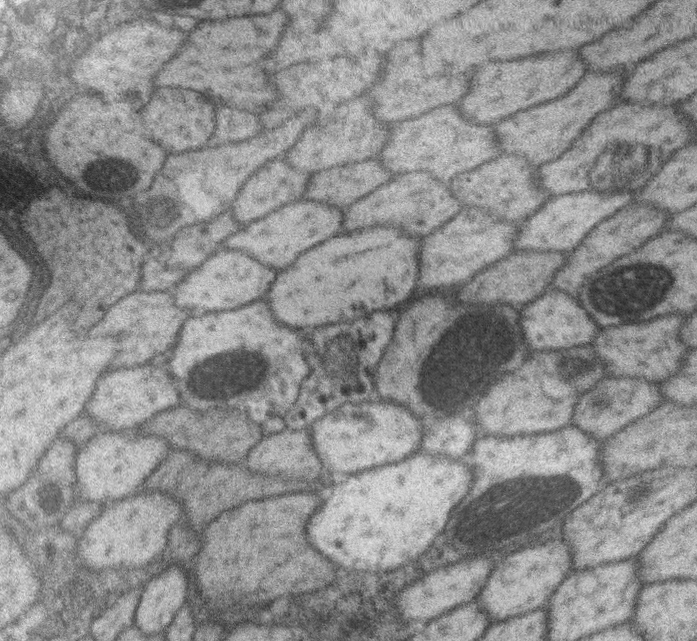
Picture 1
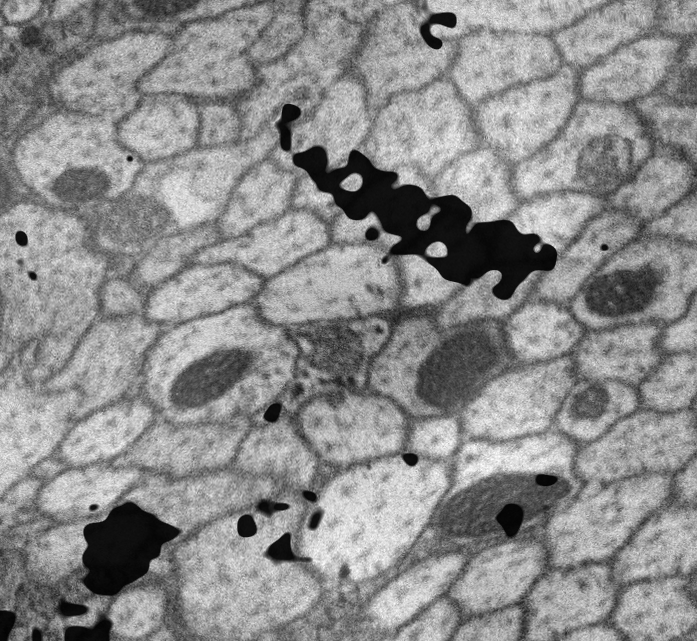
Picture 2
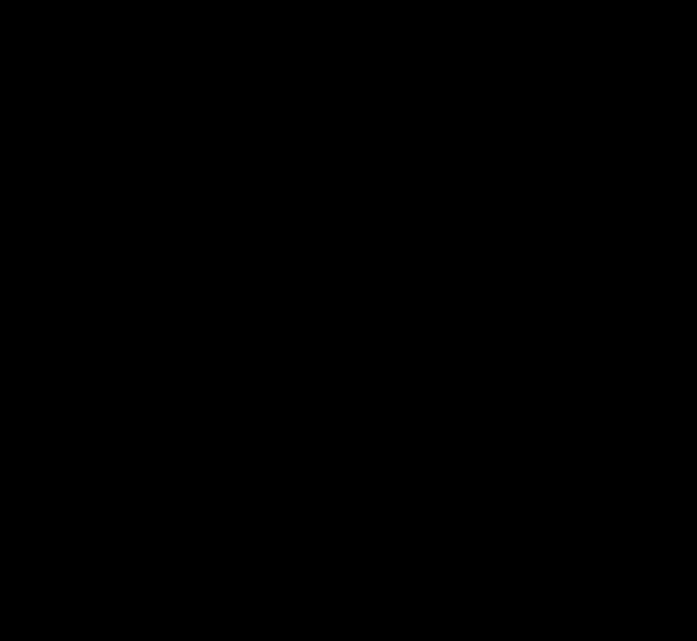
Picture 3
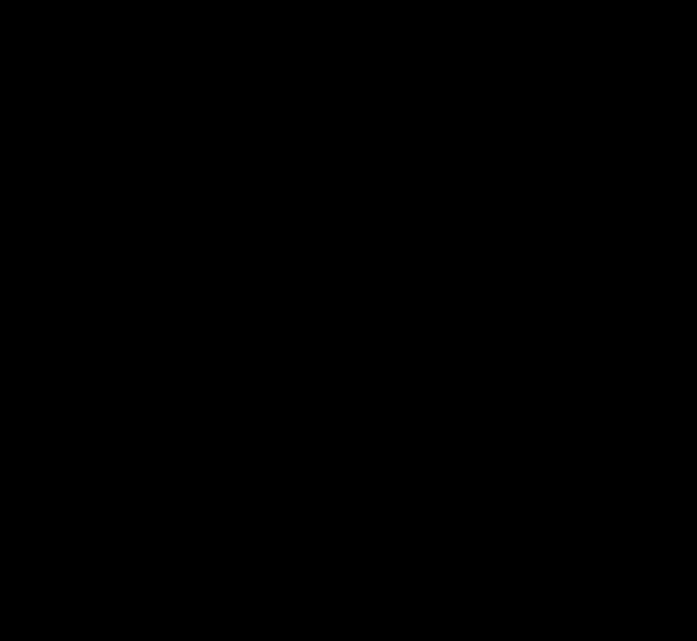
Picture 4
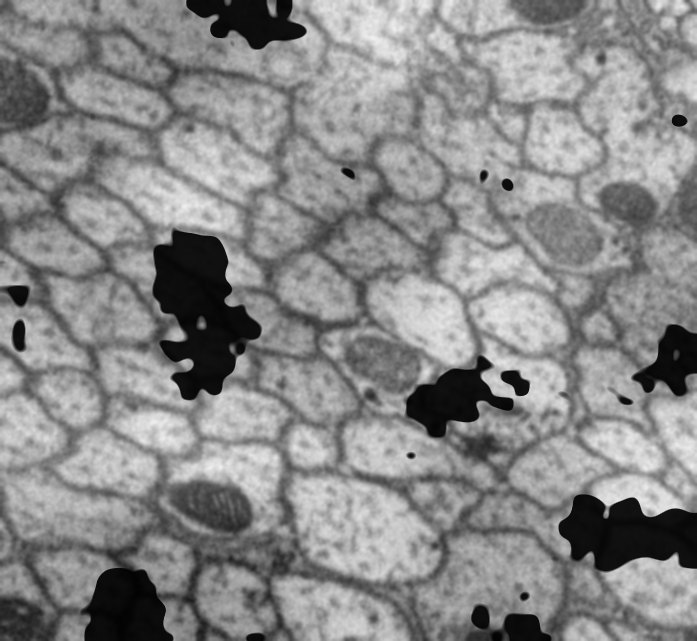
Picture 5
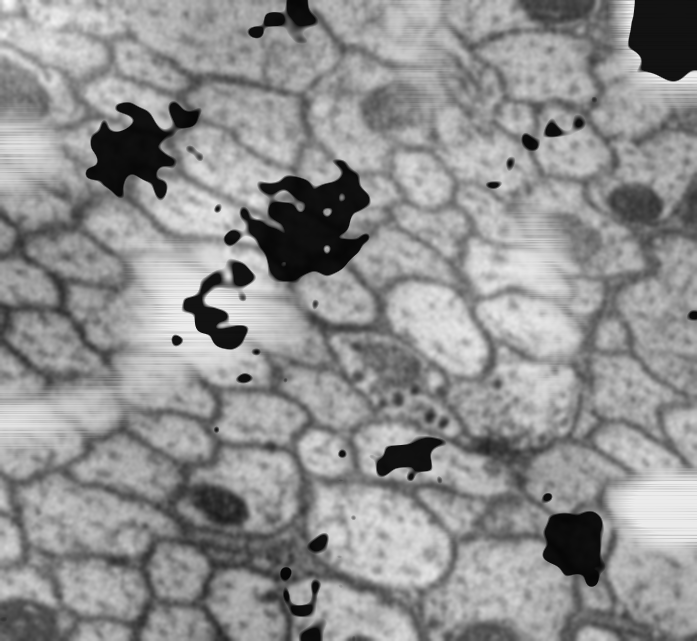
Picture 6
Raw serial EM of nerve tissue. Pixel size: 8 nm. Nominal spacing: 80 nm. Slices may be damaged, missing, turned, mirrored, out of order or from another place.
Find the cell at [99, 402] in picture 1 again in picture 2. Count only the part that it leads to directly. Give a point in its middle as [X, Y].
[107, 433]

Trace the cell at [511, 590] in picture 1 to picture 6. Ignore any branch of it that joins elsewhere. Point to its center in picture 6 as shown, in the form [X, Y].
[242, 601]

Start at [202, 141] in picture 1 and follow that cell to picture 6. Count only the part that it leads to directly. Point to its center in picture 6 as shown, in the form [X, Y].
[566, 147]

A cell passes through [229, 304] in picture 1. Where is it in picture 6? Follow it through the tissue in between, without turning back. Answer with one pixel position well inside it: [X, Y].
[544, 330]

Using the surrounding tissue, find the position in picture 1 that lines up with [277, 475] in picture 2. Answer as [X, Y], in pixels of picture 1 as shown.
[274, 480]

